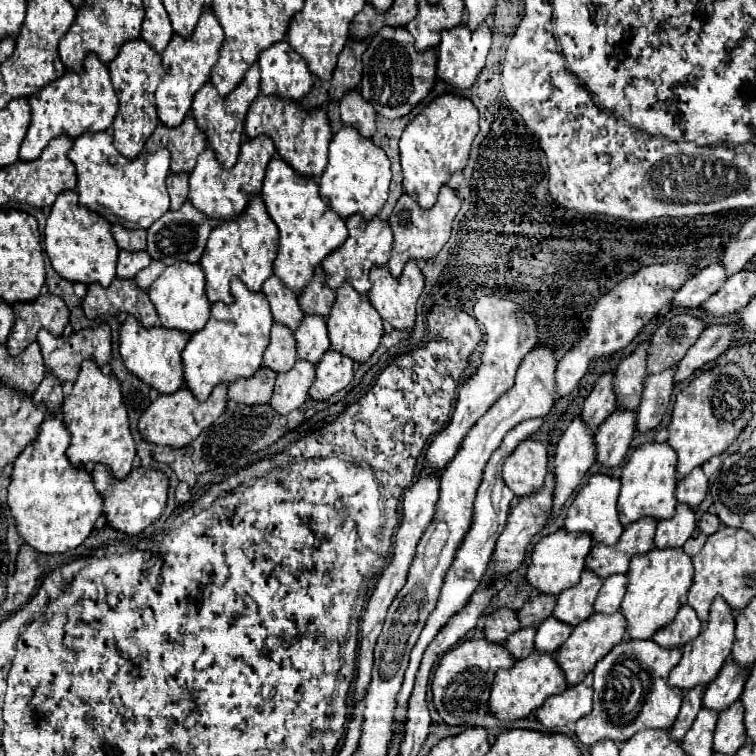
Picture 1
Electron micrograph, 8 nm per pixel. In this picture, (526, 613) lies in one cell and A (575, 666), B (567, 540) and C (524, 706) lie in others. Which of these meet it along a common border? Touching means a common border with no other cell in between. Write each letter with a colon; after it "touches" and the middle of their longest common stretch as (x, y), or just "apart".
A: apart
B: touches (546, 592)
C: apart

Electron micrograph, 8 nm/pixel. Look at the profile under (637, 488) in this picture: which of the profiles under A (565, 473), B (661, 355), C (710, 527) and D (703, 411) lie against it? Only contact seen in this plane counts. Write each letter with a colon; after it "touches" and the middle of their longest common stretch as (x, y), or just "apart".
A: apart
B: apart
C: apart
D: touches (676, 456)

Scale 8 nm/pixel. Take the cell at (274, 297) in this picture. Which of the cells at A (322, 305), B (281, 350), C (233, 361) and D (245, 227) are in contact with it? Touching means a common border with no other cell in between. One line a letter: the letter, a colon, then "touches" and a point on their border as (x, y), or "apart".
A: touches (300, 305)
B: touches (285, 325)
C: touches (269, 304)
D: touches (265, 280)

